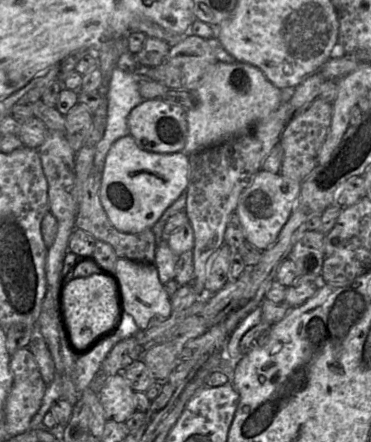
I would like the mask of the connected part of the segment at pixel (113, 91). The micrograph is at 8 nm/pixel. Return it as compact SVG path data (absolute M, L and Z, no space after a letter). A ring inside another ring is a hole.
M115 68L106 86L108 102L107 124L104 135L96 147L94 169L97 188L101 188L102 172L111 146L121 137L129 134L128 116L143 98L139 92L140 82L135 72Z

